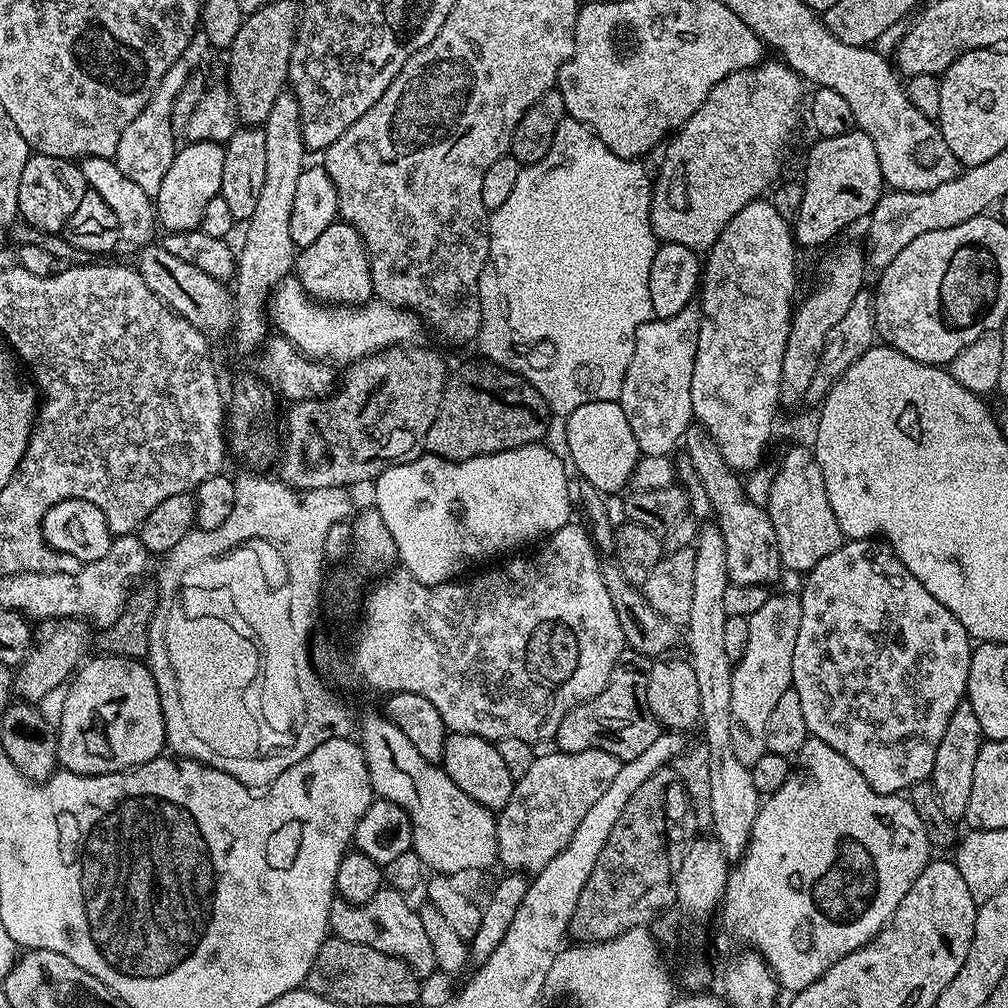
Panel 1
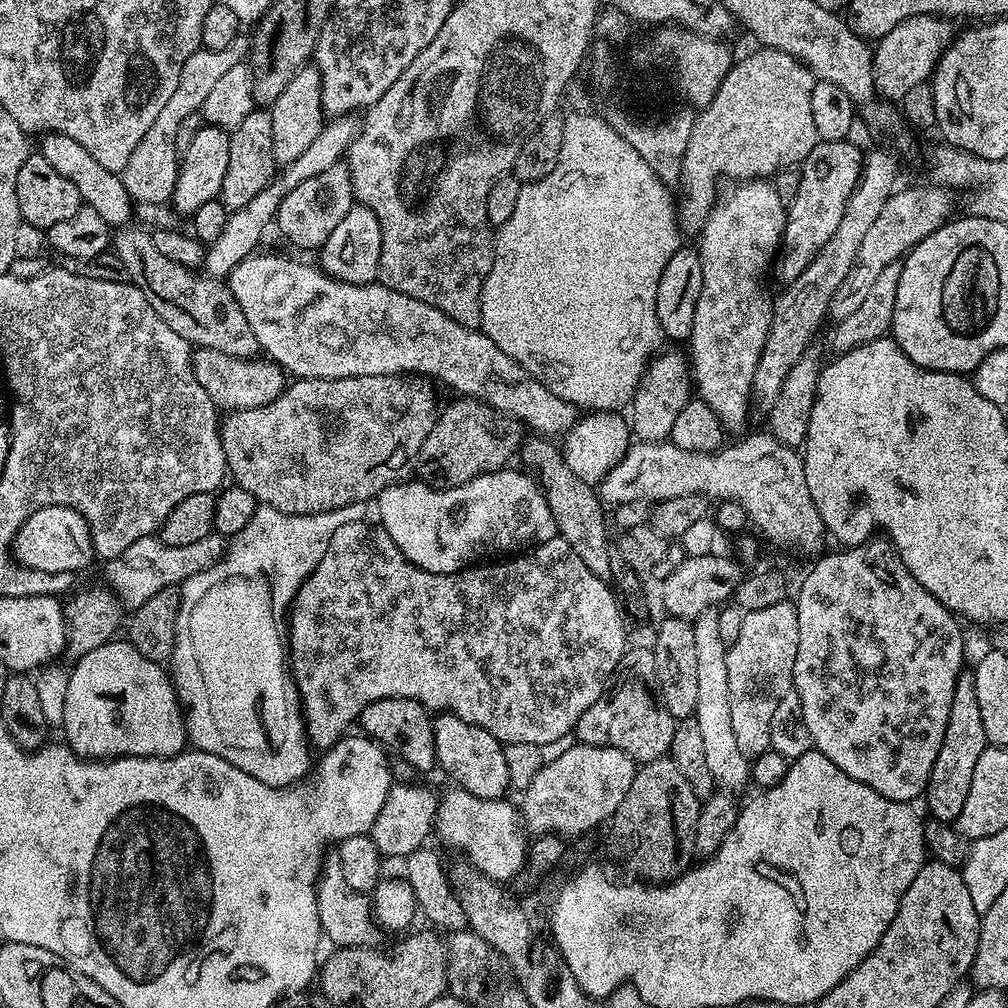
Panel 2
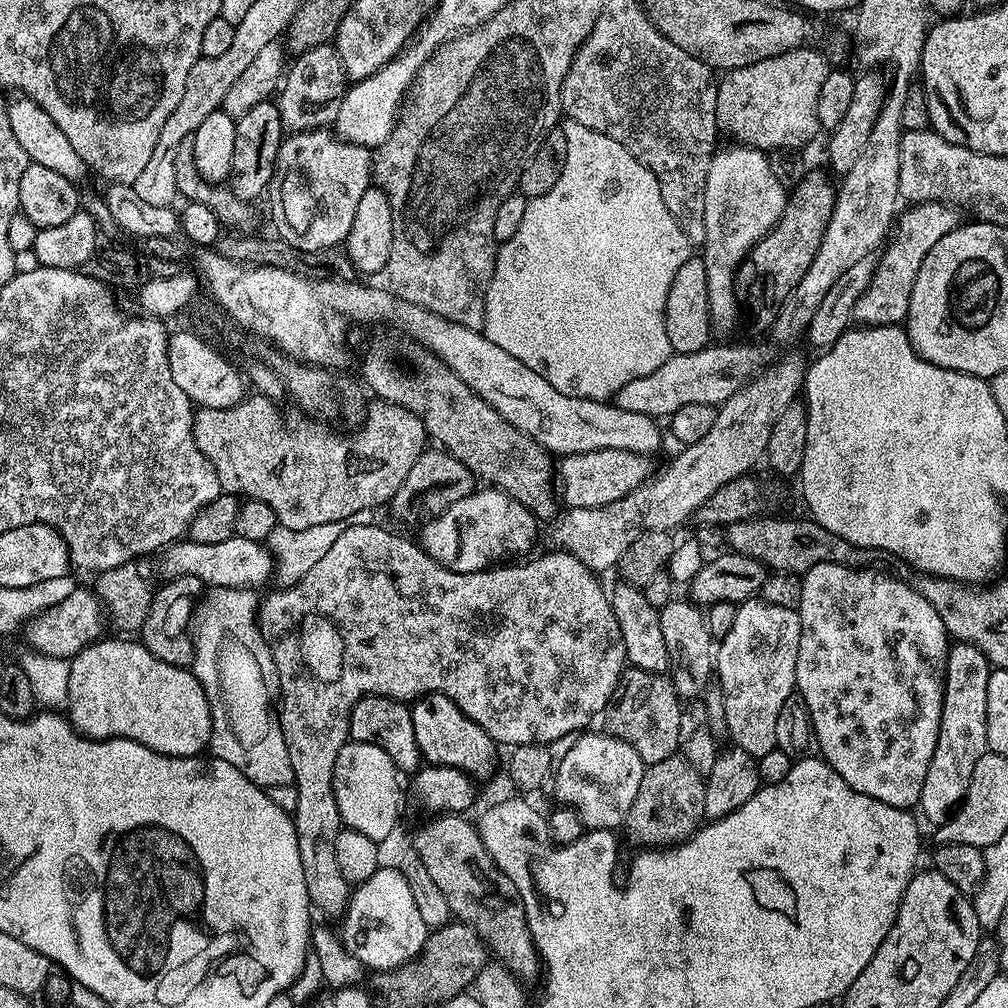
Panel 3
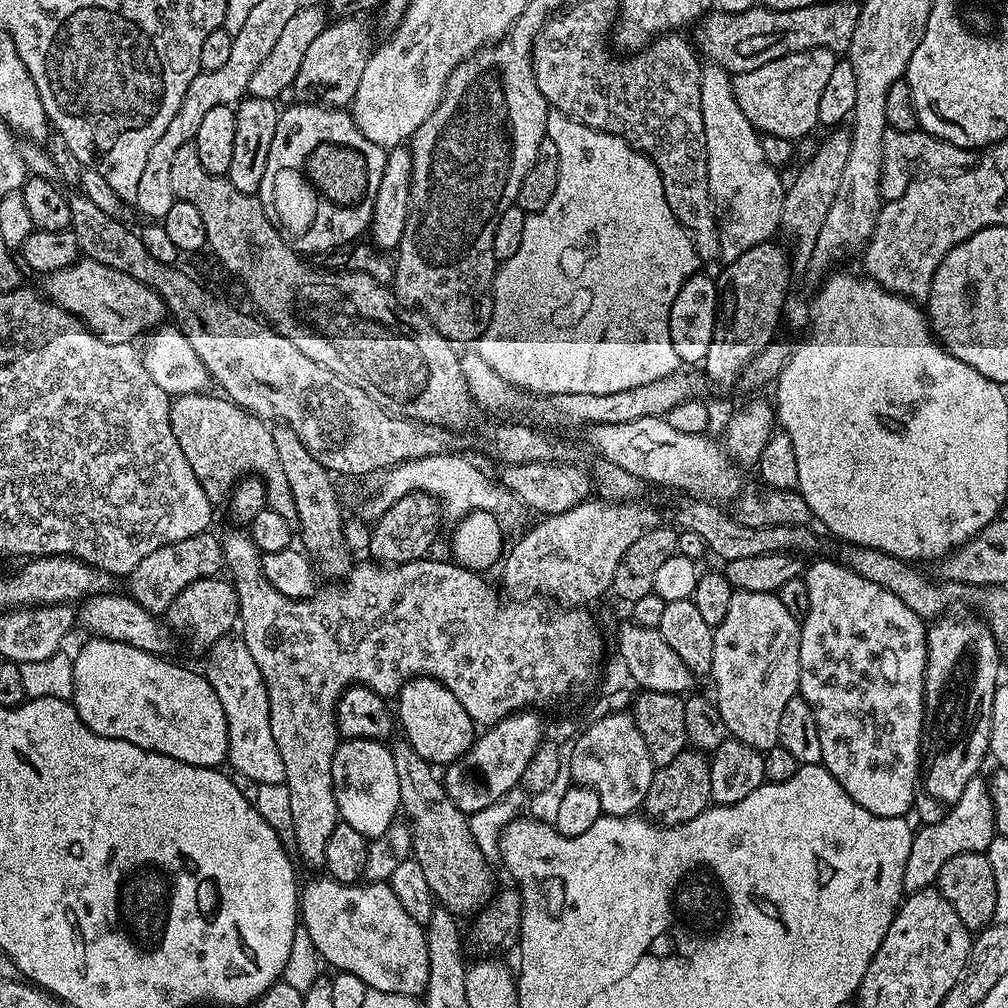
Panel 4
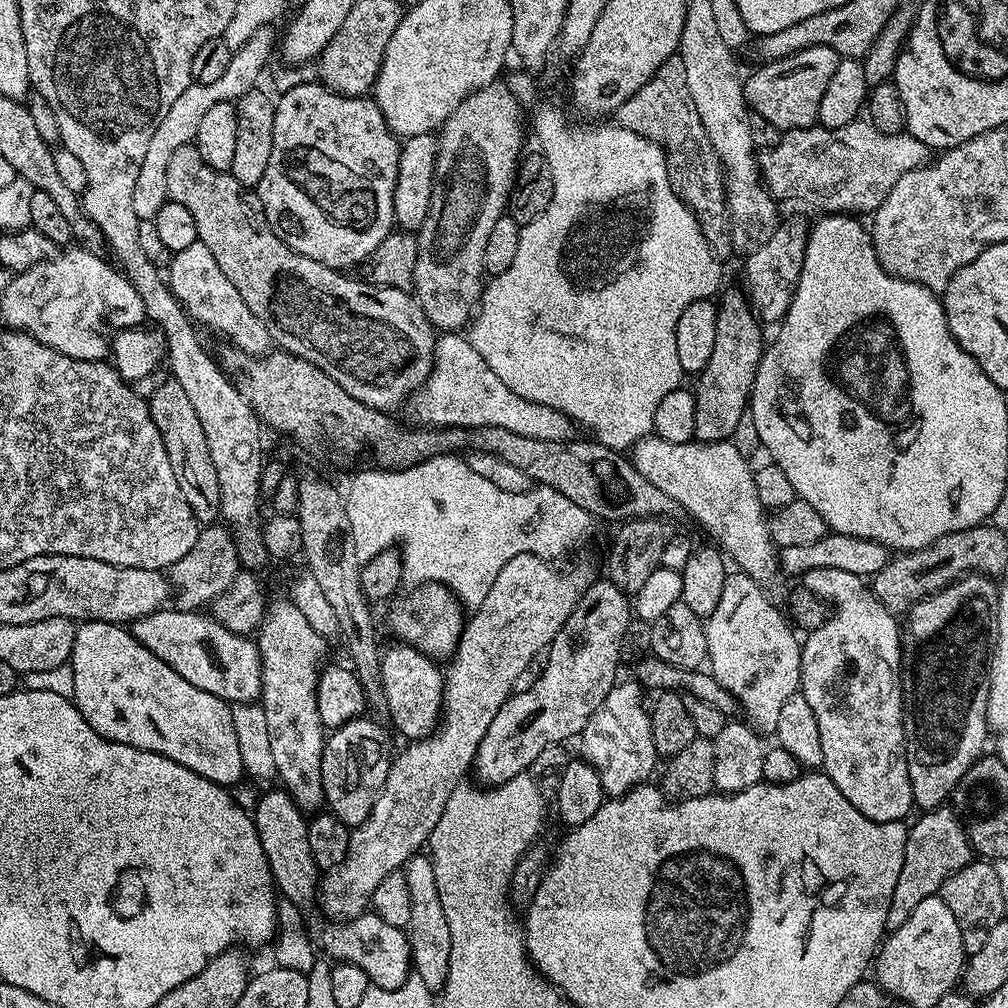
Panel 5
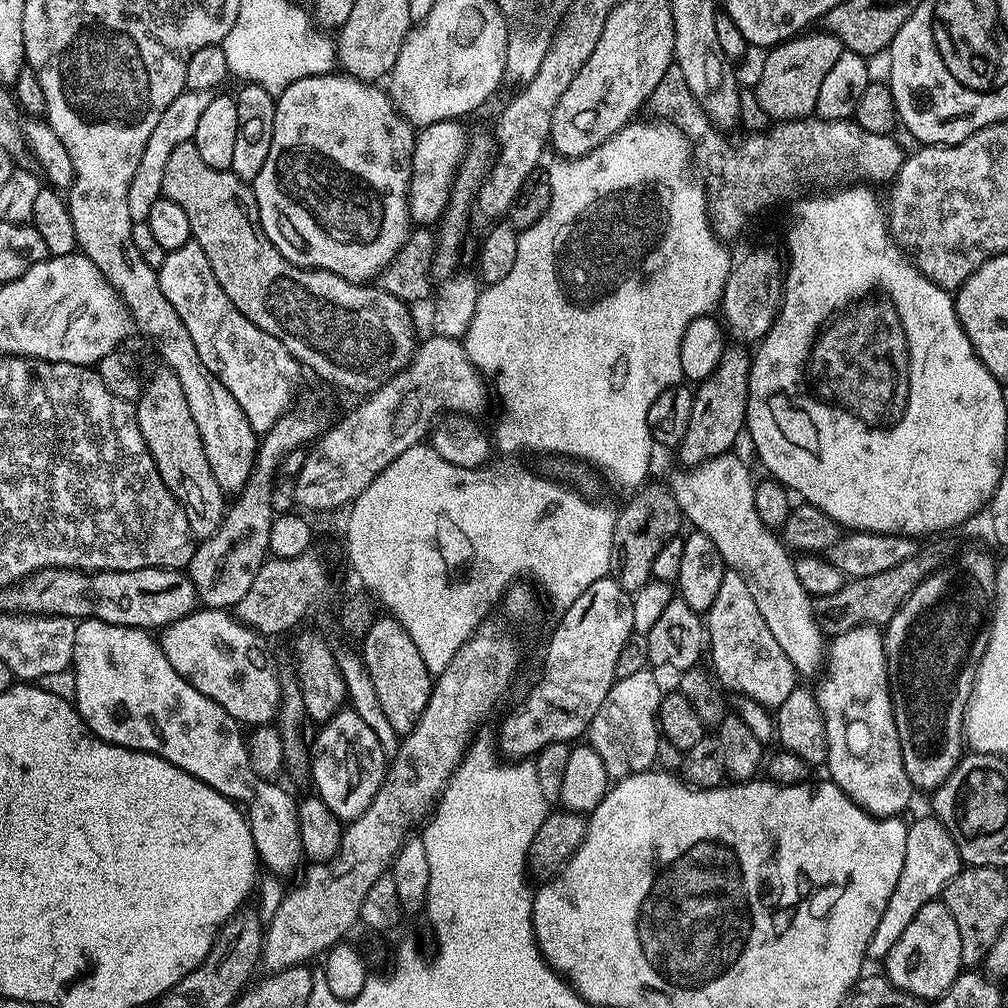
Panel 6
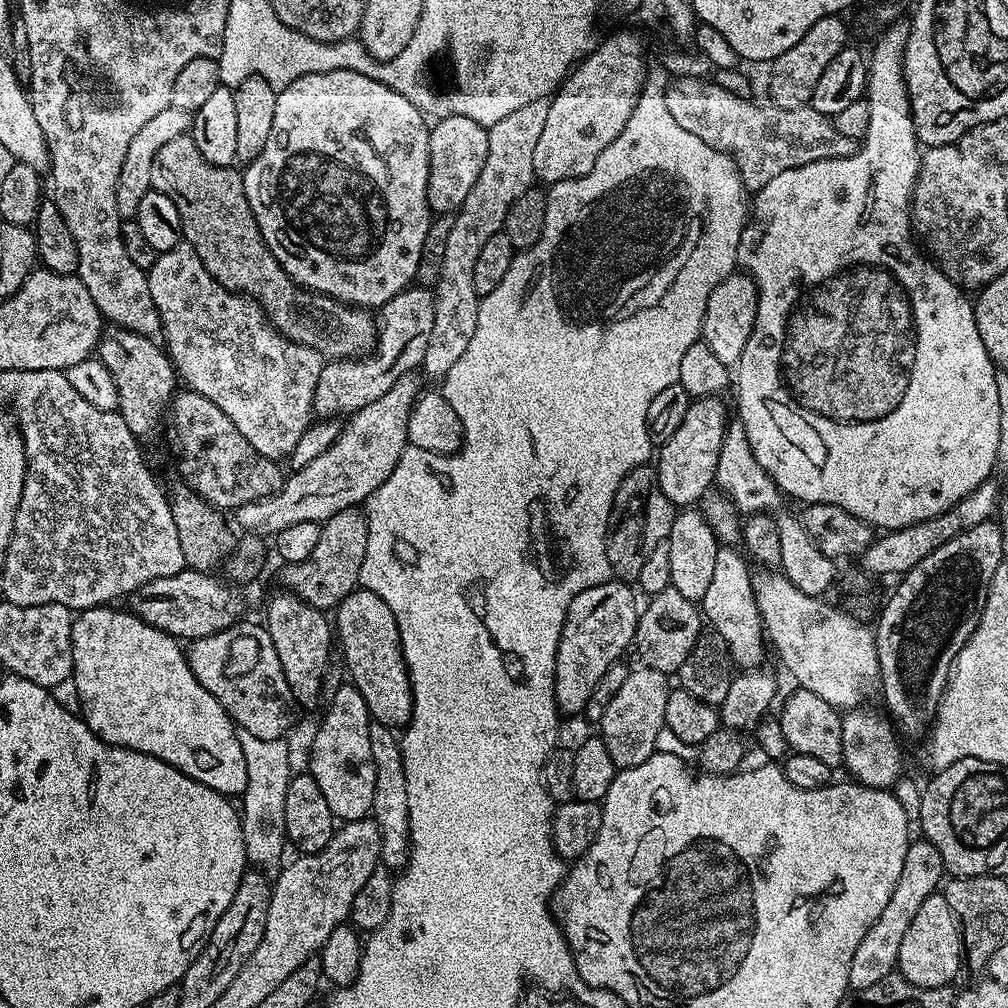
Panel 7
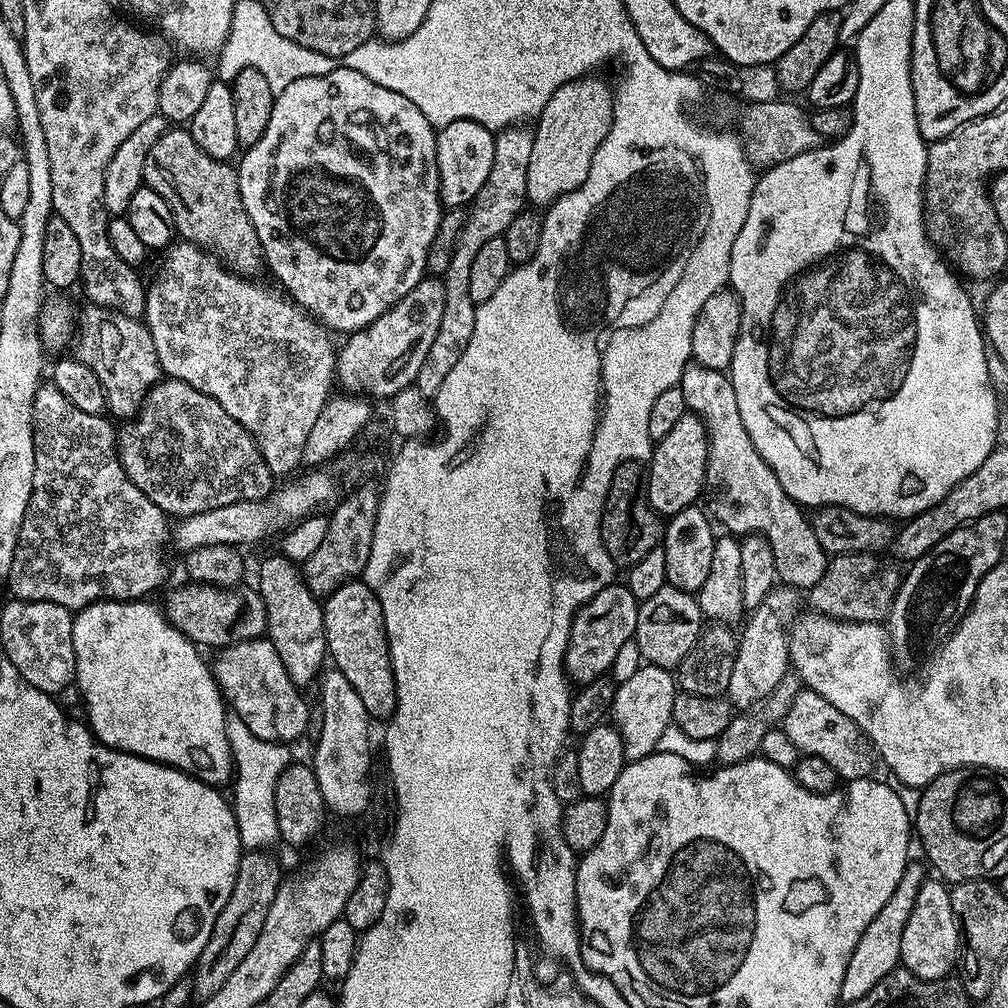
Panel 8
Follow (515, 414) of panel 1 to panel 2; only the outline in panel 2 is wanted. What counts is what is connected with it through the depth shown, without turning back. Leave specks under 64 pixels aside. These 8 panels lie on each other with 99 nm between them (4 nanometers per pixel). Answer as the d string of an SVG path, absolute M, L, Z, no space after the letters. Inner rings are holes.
M460 396L452 398L448 405L439 409L434 426L430 434L426 434L426 442L418 450L414 461L414 469L421 481L431 484L439 489L453 488L459 484L465 484L480 476L483 472L496 472L509 463L508 460L517 455L521 444L526 439L526 429L518 420L505 416L503 412L495 412L489 404L484 404L481 400L475 400L473 396Z

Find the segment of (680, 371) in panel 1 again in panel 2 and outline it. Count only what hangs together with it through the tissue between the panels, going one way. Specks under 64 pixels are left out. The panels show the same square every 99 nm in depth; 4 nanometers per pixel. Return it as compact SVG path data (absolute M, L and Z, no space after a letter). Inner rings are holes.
M664 352L653 355L644 369L644 376L636 387L630 401L630 429L631 435L640 442L667 441L674 430L674 422L682 406L686 406L690 399L690 360L680 352Z

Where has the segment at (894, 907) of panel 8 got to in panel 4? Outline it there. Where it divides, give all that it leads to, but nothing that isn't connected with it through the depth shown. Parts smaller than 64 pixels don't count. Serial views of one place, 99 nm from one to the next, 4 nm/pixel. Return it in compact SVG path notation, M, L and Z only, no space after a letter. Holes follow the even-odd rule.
M983 775L970 778L970 782L966 782L966 790L962 790L962 798L958 798L958 802L946 814L946 818L942 818L942 822L923 825L913 835L910 858L906 860L905 893L911 894L935 885L938 870L942 870L943 864L949 858L954 858L954 854L987 853L992 840L997 837L998 833L996 831L996 806L992 802L989 781L984 779Z

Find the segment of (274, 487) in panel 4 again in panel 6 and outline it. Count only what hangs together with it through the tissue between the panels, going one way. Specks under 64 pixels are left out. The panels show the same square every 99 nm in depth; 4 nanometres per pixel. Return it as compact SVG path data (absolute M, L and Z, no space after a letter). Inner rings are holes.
M157 368L148 381L143 381L139 399L134 404L138 430L154 458L154 466L162 482L186 514L189 533L197 541L206 540L220 531L222 490L210 470L210 462L206 462L206 450L202 446L198 426L194 426L194 418L186 406L186 394L182 394L178 378L168 368Z

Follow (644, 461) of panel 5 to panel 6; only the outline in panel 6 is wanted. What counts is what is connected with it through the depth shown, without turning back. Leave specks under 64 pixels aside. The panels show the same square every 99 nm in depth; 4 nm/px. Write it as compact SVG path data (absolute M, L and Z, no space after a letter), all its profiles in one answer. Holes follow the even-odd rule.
M725 454L681 473L670 480L670 487L683 519L687 523L689 520L695 531L706 534L718 546L725 565L746 582L758 614L770 626L770 634L774 634L797 673L801 677L814 675L826 660L826 632L816 615L813 597L798 582L789 549L779 535L765 528L754 510L754 479L747 466L736 454Z

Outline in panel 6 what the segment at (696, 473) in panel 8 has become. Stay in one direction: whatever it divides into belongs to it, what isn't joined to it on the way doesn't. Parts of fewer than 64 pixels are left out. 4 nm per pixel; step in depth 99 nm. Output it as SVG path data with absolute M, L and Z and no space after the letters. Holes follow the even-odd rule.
M725 351L714 374L699 381L698 387L693 391L690 426L686 426L686 434L682 434L682 442L678 449L678 455L685 469L691 470L707 460L713 460L716 456L731 453L732 443L745 431L750 356L747 351L736 351L740 352Z

